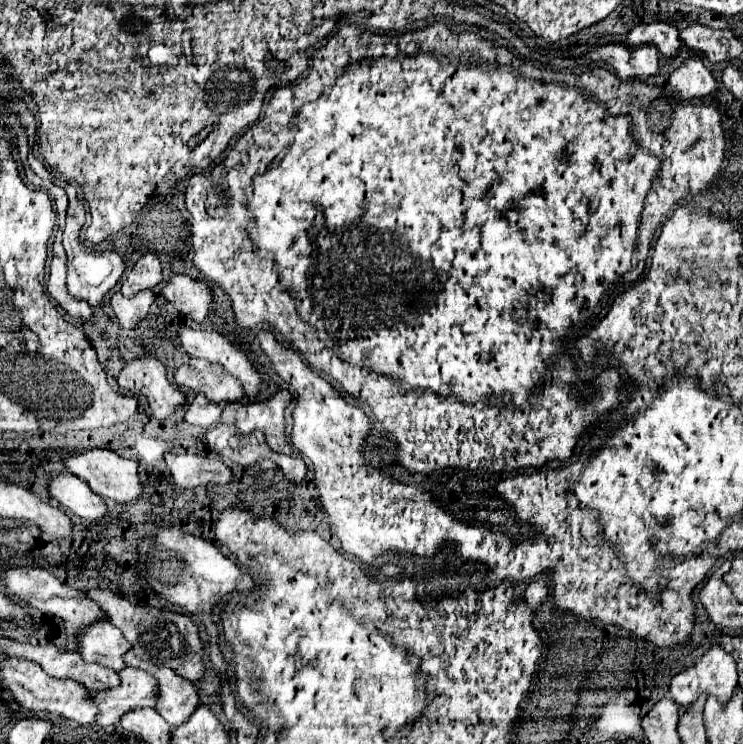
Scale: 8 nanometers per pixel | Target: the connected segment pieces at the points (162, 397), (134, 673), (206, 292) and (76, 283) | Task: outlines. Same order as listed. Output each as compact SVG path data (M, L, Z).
M156 358L132 360L118 376L118 386L122 390L142 394L158 420L170 418L180 406L186 404L184 392L180 392L166 378L166 366Z
M124 668L120 672L122 684L106 692L92 692L98 704L98 726L118 724L120 716L138 708L156 708L158 684L156 678L140 668Z
M184 274L172 276L168 284L164 284L162 294L172 306L190 320L204 322L212 308L212 290L204 280L196 280Z
M64 184L64 190L70 198L70 206L68 206L68 216L66 216L66 228L64 228L64 250L68 254L68 290L72 296L76 296L76 300L86 300L92 308L96 308L104 296L118 284L122 272L124 272L124 260L120 258L120 254L106 250L104 256L98 256L92 248L88 248L82 240L80 240L80 232L84 228L86 222L86 210L78 200L78 192L74 186Z

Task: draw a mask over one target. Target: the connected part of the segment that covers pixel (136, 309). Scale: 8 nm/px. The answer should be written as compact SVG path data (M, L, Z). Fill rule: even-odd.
M150 290L138 292L132 298L126 298L120 292L114 292L110 298L110 306L124 330L138 328L140 322L146 318L152 302L154 302L154 294Z

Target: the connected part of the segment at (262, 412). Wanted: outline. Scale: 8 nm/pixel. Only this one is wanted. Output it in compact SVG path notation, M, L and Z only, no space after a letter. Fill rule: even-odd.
M280 390L268 402L254 402L240 406L236 412L236 428L240 434L250 434L254 430L264 432L270 438L270 448L282 454L292 454L292 446L284 436L284 410L290 404L292 394Z

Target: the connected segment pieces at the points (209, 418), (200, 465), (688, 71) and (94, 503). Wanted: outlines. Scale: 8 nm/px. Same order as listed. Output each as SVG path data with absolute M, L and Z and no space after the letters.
M198 394L194 398L194 402L186 408L186 416L184 420L196 426L204 426L204 428L212 428L218 424L220 414L222 414L222 406L214 404L212 400L208 400L204 394Z
M165 453L165 461L174 482L182 488L196 488L204 486L226 486L234 482L234 474L224 462L198 456L198 454L172 454Z
M700 58L684 60L682 66L676 72L672 72L668 82L678 92L680 100L704 98L720 90L720 84L714 80L714 76Z
M70 472L54 476L54 480L48 486L48 492L62 504L64 510L92 524L102 522L102 518L108 514L106 502L100 496L96 496L86 482L82 482L78 476Z

